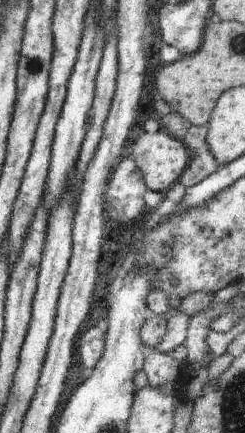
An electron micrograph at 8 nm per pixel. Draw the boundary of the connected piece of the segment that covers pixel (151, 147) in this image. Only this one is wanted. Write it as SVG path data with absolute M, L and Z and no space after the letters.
M159 129L155 133L145 132L134 141L130 151L132 153L129 157L138 166L148 189L163 195L174 182L179 181L179 177L190 161L188 153L186 153L186 145L163 129Z

